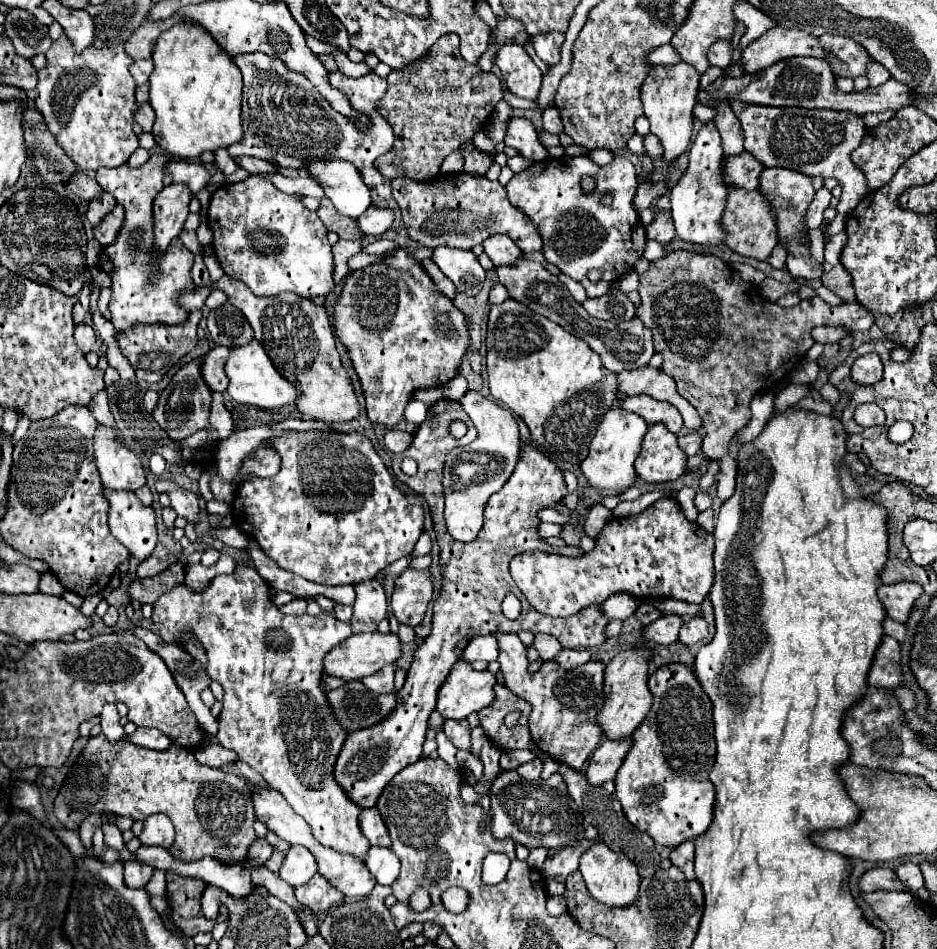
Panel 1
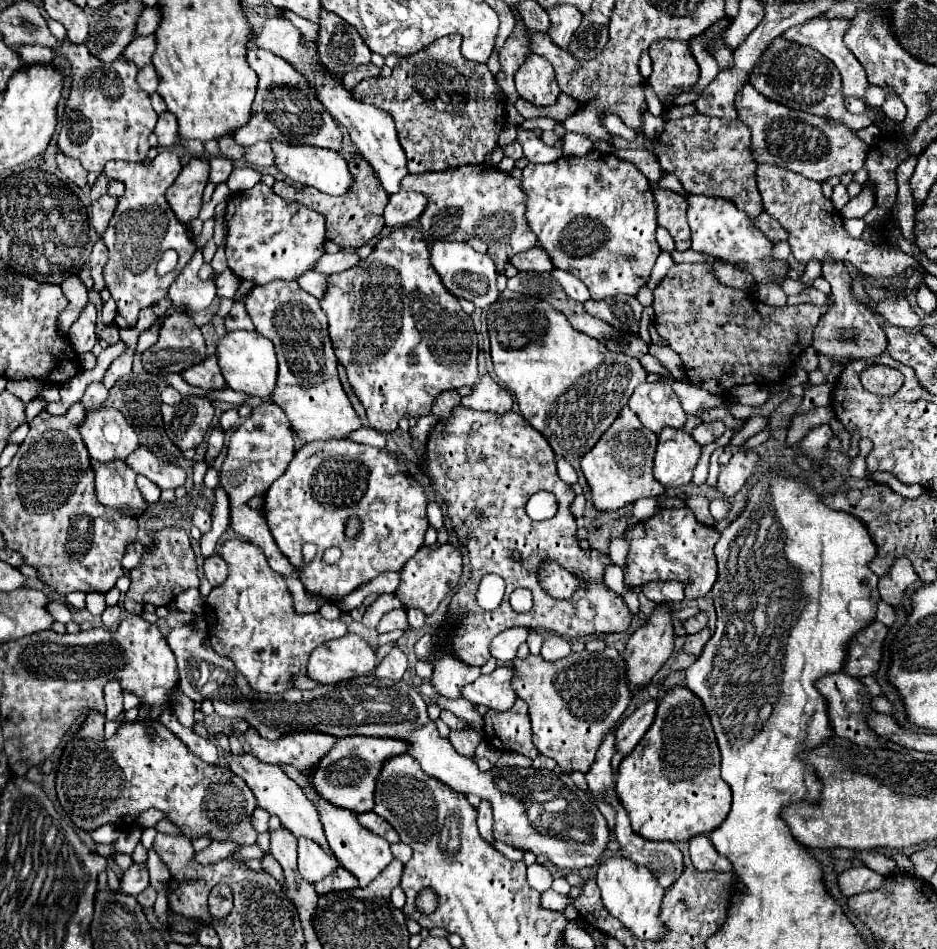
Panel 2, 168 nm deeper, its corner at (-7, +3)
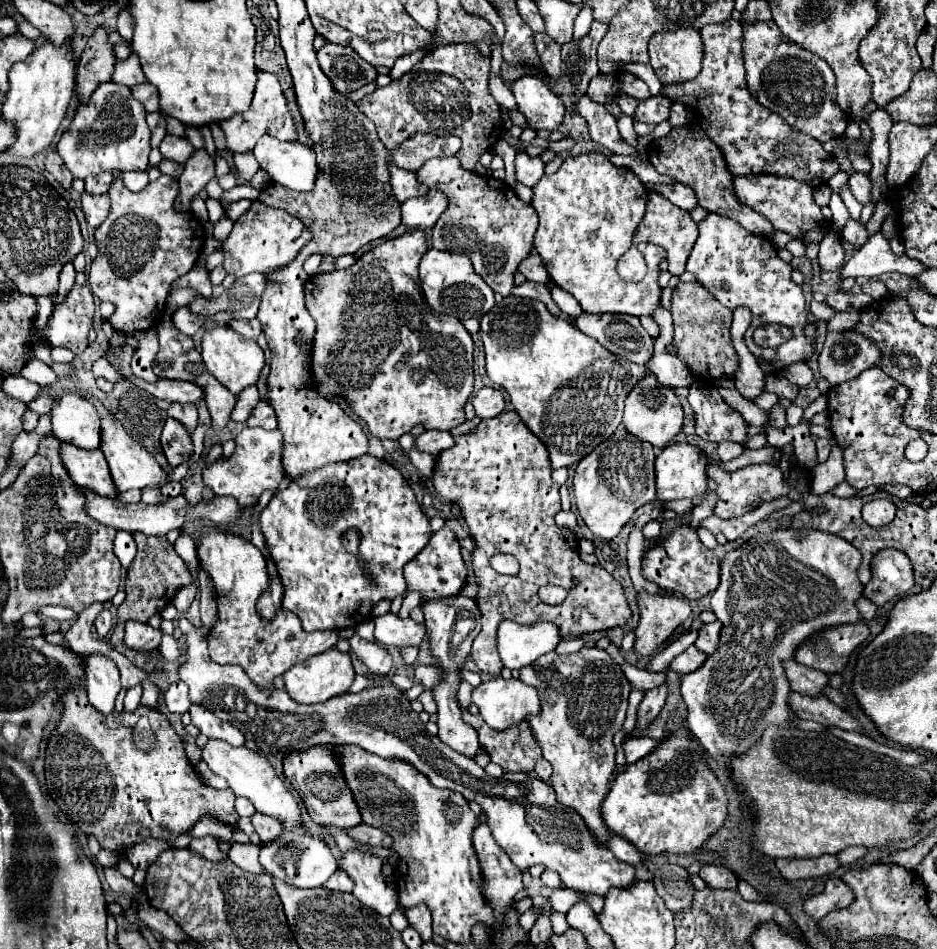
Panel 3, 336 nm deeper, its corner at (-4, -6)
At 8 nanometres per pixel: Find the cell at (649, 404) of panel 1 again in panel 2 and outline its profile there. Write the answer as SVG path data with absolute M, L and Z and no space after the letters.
M642 383L634 389L628 407L638 415L644 427L656 435L664 427L682 429L686 423L686 413L680 405L678 395L666 383Z

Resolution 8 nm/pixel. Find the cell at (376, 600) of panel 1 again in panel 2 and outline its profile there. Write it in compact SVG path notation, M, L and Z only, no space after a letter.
M394 609L394 611L386 613L386 615L382 617L382 623L376 627L378 633L388 633L388 631L396 631L396 629L400 629L400 631L410 629L410 625L408 625L408 617L406 617L406 611Z

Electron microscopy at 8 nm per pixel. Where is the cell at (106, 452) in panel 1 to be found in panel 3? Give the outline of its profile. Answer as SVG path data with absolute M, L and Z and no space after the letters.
M65 392L57 398L53 410L53 434L67 444L75 444L83 450L97 450L101 440L101 424L95 406L75 394Z

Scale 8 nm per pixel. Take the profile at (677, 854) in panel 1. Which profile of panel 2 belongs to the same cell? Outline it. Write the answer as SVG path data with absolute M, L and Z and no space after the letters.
M706 835L690 839L690 859L698 871L732 871L732 863L716 853Z

